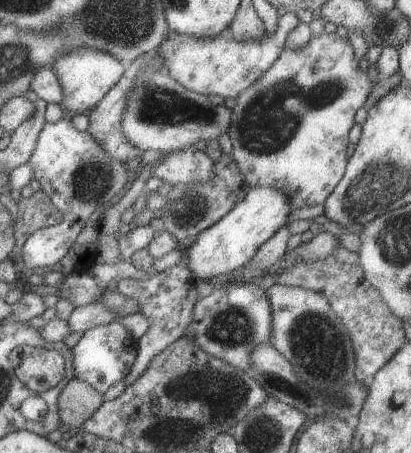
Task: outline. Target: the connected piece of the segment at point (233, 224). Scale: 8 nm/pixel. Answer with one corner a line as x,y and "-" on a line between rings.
266,186
250,188
227,214
195,235
194,241
185,251
190,273
199,282
212,282
213,277
226,275
236,268
246,266
262,243
282,224
286,224
286,214
291,210
289,200
277,189

